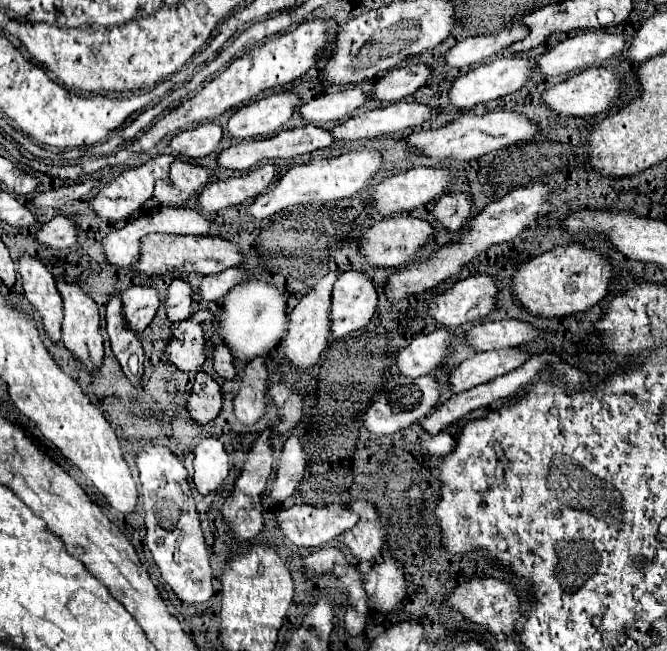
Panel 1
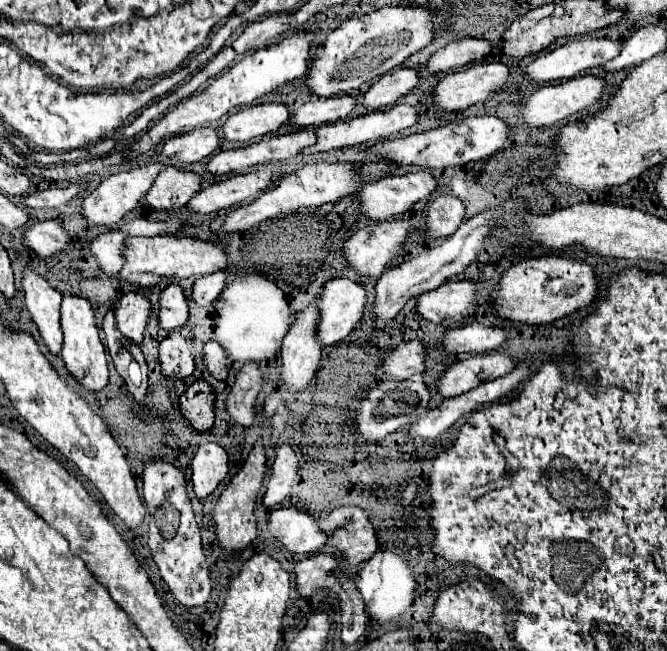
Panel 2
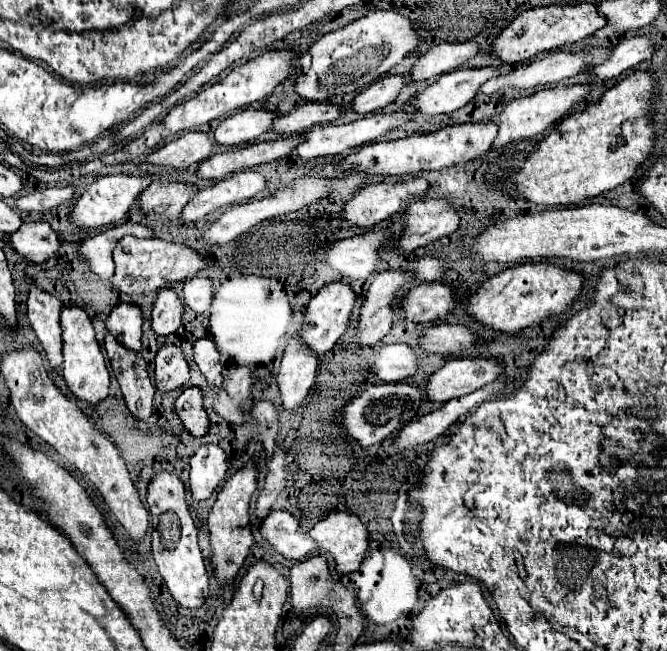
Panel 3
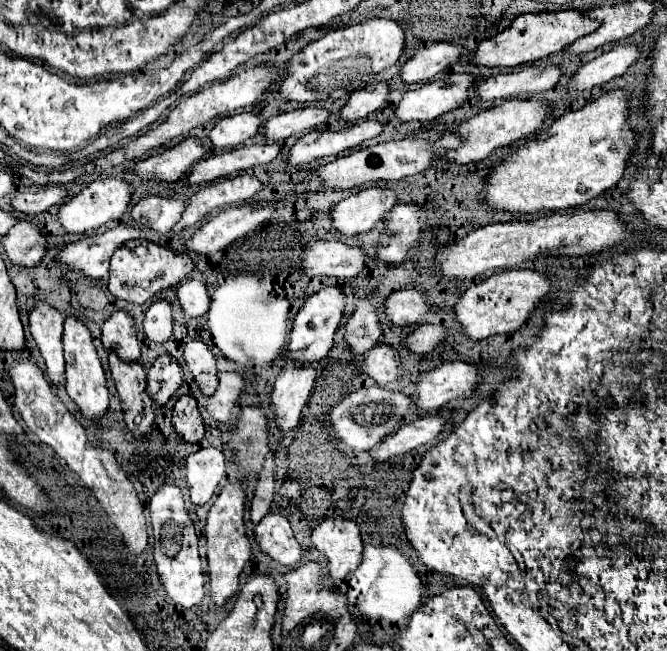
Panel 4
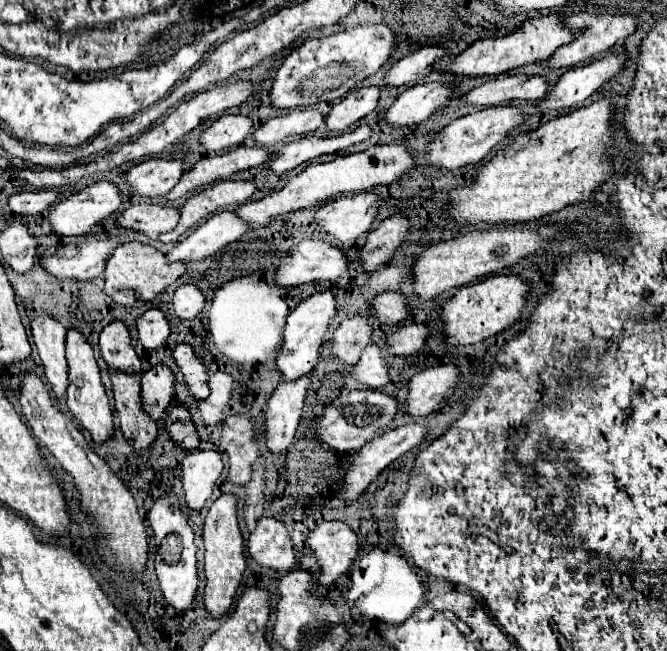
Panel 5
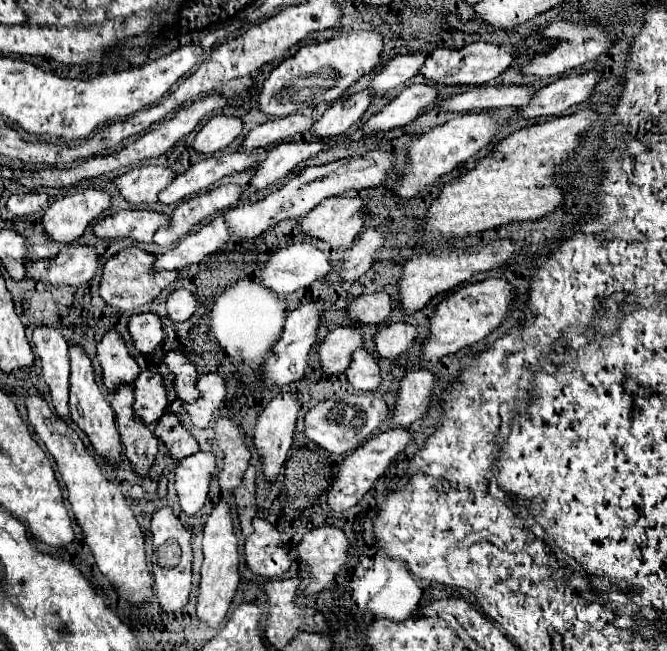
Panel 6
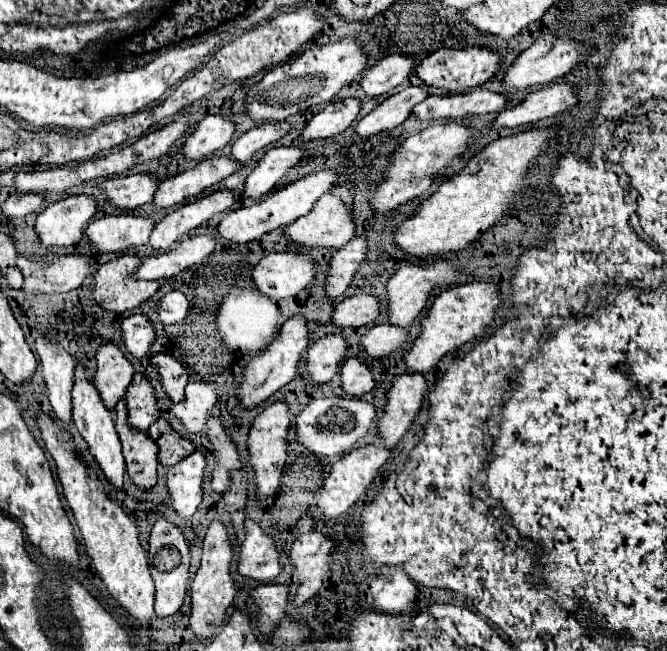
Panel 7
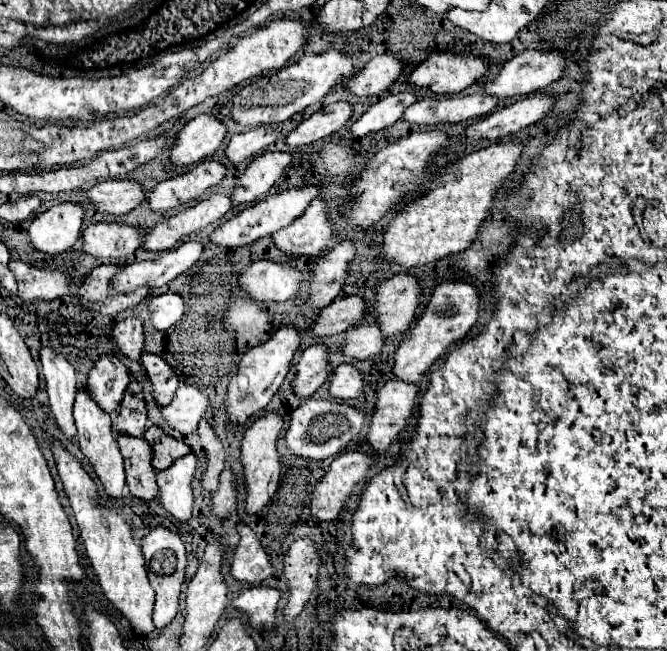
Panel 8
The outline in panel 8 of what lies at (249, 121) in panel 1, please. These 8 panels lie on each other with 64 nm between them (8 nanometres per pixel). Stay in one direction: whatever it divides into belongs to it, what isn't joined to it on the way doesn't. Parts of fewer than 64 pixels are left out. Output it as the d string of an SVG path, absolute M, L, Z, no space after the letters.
M202 114L190 120L172 142L168 160L174 166L192 166L212 156L226 136L226 126L214 116Z

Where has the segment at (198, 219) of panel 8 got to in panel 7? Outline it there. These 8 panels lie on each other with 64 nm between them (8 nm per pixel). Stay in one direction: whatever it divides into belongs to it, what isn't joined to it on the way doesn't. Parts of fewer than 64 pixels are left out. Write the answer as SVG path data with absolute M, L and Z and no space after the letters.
M218 190L218 192L204 196L202 200L180 206L178 210L170 212L166 218L162 218L154 226L148 244L156 250L166 250L174 242L178 242L182 236L186 236L188 232L208 224L216 214L228 212L234 202L236 200L234 200L232 192Z

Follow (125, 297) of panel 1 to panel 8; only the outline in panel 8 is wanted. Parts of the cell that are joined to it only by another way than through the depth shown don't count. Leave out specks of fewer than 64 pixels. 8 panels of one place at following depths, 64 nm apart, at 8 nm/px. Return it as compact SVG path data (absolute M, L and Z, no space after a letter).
M100 356L100 360L88 372L84 390L104 412L110 414L120 406L128 382L130 372L116 356Z

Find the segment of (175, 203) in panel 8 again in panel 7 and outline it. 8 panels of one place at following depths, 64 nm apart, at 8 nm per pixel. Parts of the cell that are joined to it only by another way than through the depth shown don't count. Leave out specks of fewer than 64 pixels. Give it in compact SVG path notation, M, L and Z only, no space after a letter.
M226 156L206 158L206 160L198 162L194 168L162 180L154 194L154 204L158 208L178 206L186 200L200 196L200 192L204 192L204 188L218 184L220 180L228 178L236 170L240 170L240 164L232 158L226 158Z

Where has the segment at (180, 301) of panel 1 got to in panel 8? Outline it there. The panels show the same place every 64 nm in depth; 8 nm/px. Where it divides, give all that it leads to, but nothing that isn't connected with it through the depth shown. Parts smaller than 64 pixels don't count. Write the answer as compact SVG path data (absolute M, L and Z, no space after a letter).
M126 318L116 322L108 334L108 340L130 360L140 360L144 350L144 330L138 318Z

